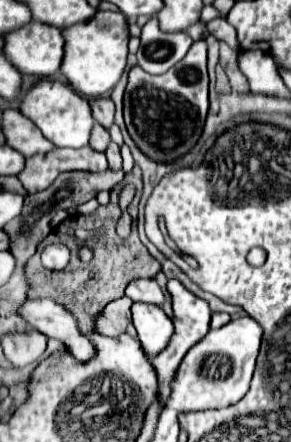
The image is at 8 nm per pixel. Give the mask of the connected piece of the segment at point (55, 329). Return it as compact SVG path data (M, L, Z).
M25 299L17 309L21 319L29 323L29 327L43 331L47 337L55 337L63 341L63 345L77 357L87 361L93 355L91 343L79 333L75 317L61 305L51 299Z

